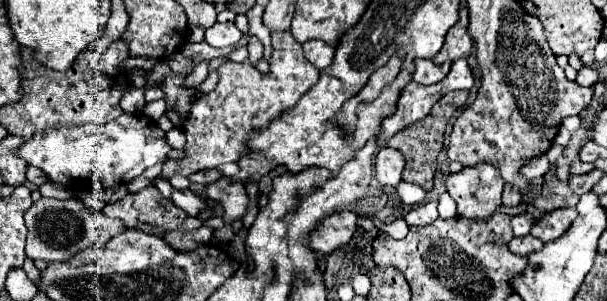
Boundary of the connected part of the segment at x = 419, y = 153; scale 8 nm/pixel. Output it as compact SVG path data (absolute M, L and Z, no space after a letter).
M454 90L454 92L444 94L444 96L434 104L432 112L430 112L428 116L424 116L424 120L418 120L416 124L410 124L408 128L396 132L396 134L388 140L388 146L400 150L400 152L404 154L404 158L406 158L406 168L404 168L404 172L402 172L402 180L404 180L404 182L412 182L412 184L422 186L424 190L432 190L432 178L434 178L434 172L436 172L436 158L438 158L438 154L440 154L440 150L442 150L446 124L448 124L448 120L452 118L452 114L456 112L456 108L466 104L466 98L468 98L468 90Z

